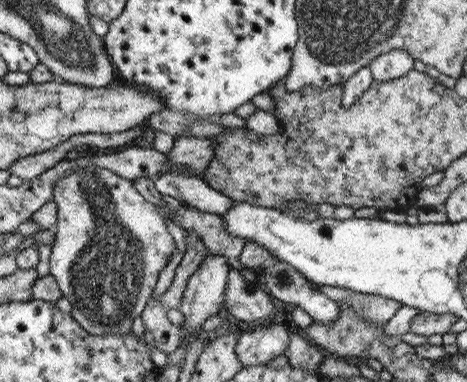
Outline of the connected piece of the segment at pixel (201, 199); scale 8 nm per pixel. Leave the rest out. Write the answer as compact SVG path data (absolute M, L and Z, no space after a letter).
M164 172L155 179L158 192L176 198L182 204L205 213L221 215L233 201L198 177L176 172Z

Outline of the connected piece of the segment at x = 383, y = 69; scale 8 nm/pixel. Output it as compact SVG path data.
M392 49L370 61L369 67L374 81L386 82L404 76L413 69L414 59L402 49Z

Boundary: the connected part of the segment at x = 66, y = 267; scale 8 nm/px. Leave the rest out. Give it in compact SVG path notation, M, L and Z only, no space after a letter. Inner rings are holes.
M88 165L55 182L53 201L58 205L57 232L49 274L57 280L61 294L70 301L71 315L91 335L129 333L134 318L141 316L151 298L160 272L176 252L176 242L160 210L136 191L133 181L96 165Z

